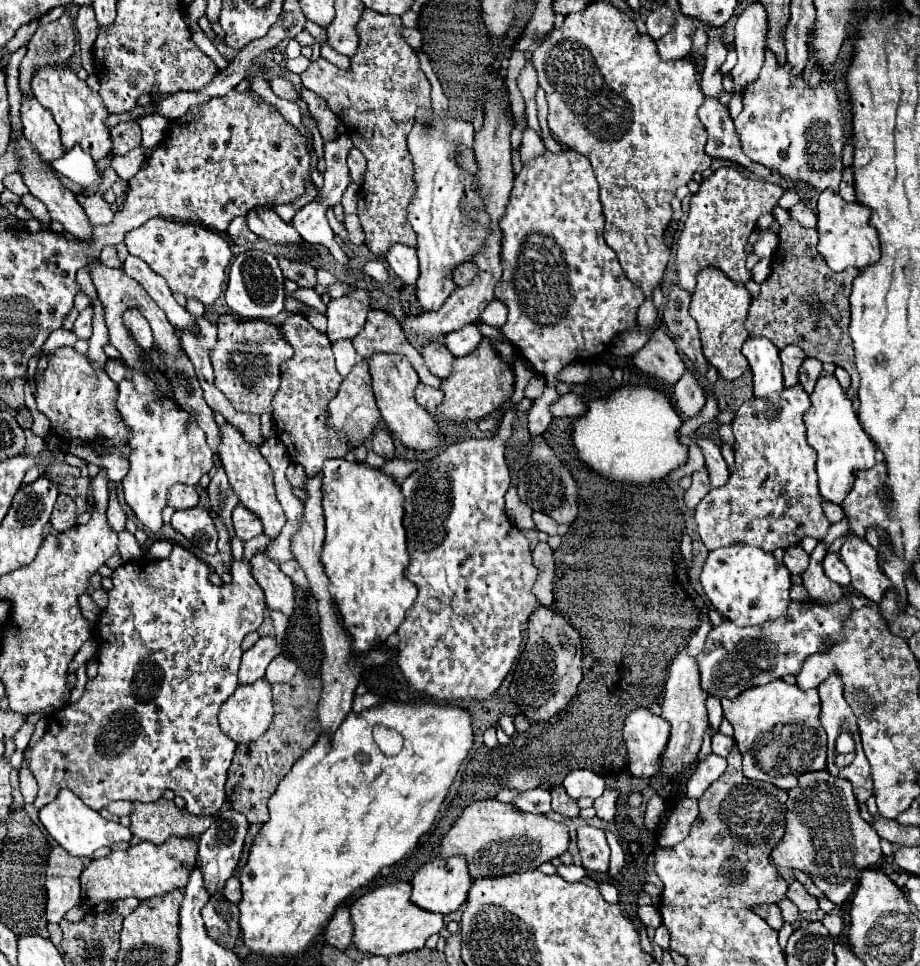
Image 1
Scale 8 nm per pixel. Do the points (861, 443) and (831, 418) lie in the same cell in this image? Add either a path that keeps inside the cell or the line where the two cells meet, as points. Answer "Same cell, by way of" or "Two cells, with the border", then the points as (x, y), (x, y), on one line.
Same cell, by way of (844, 435)

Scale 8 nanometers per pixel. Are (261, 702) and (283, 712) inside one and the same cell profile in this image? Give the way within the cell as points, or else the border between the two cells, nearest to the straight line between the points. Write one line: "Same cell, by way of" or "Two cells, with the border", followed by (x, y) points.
Two cells, with the border (237, 744), (251, 743), (253, 740), (259, 739), (260, 735), (263, 735), (268, 730), (268, 727), (270, 727), (273, 719), (271, 684)

